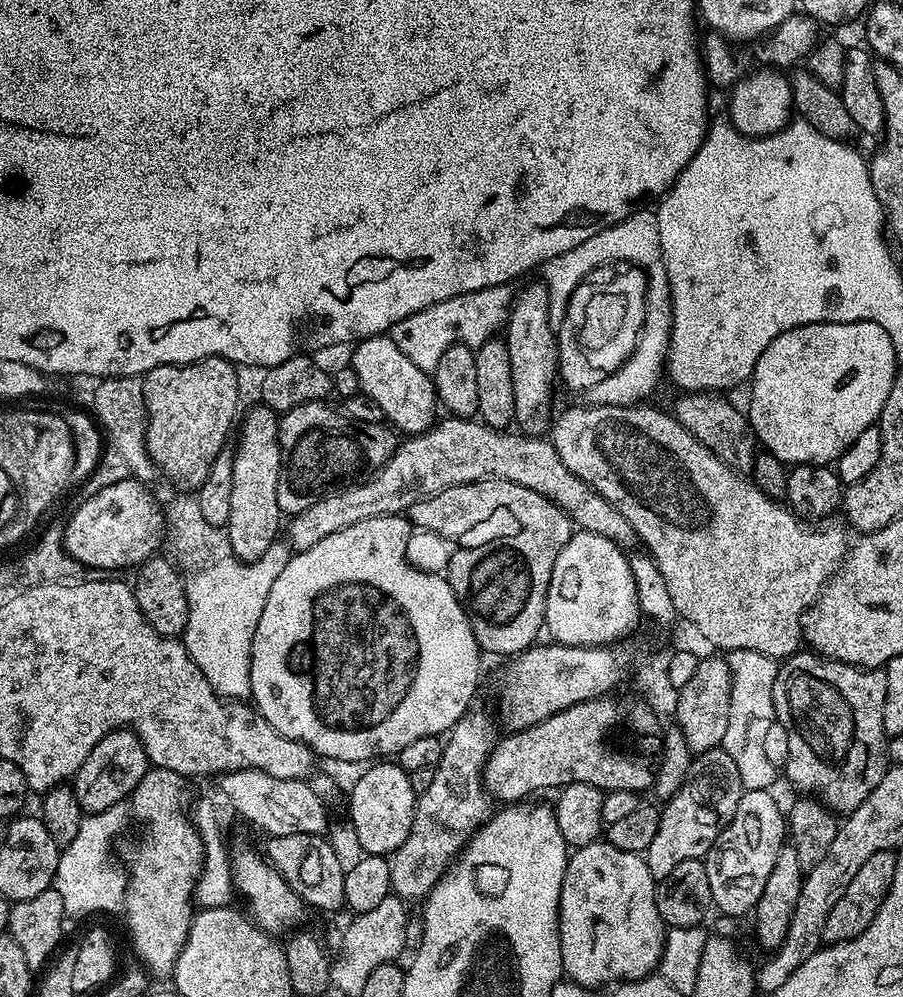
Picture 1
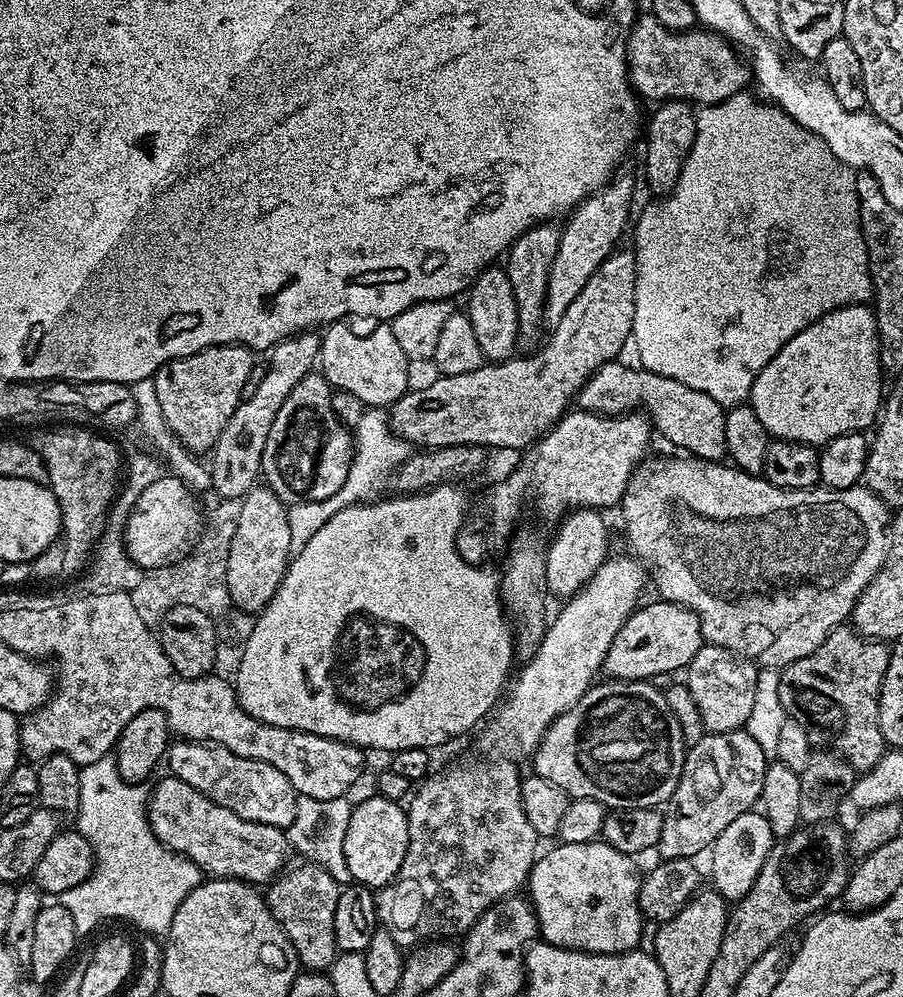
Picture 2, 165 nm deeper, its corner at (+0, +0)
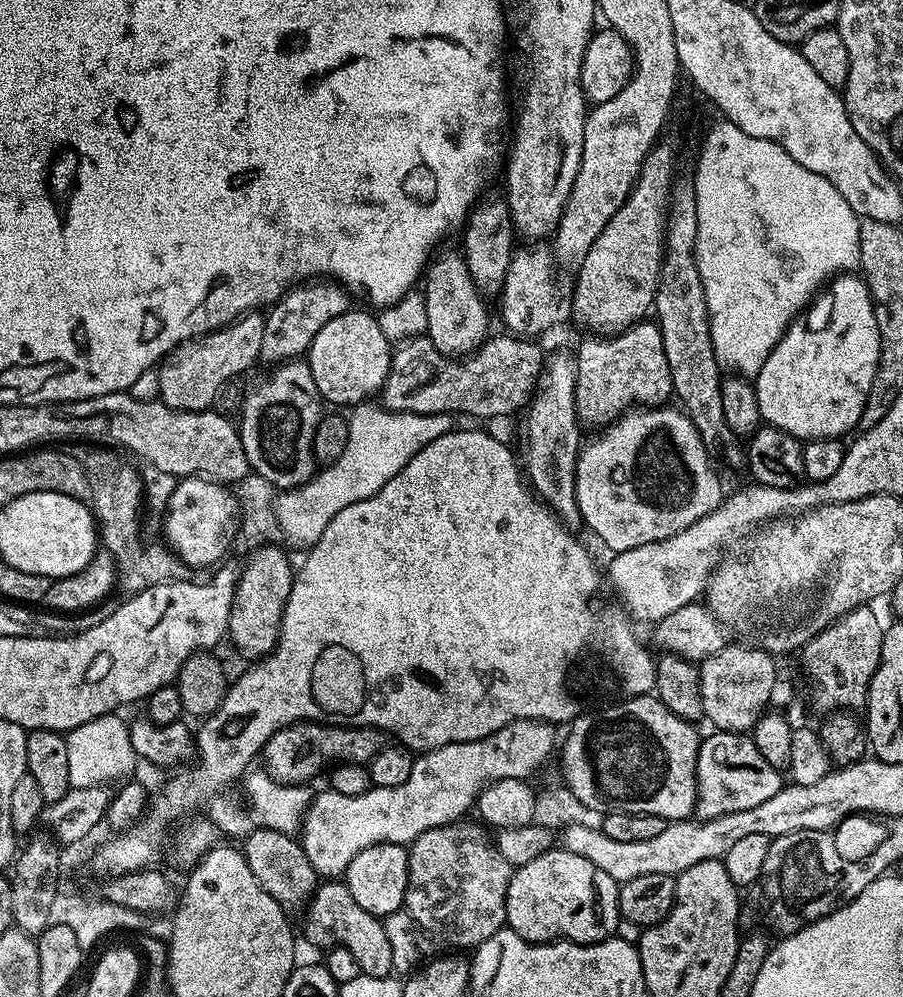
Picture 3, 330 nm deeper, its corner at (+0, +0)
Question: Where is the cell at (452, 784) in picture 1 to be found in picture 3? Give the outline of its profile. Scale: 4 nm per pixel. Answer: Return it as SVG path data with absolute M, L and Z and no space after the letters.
M457 822L454 824L443 824L441 828L431 828L430 830L426 830L418 837L417 840L412 841L410 847L408 848L408 889L406 890L406 898L404 899L404 906L399 908L398 910L394 910L394 914L390 914L389 916L383 917L382 923L384 929L386 930L386 938L390 938L390 954L392 955L392 966L393 969L397 973L404 972L403 974L411 974L416 972L417 969L420 968L425 962L432 960L435 957L439 957L445 954L455 953L457 950L464 950L460 948L468 948L467 950L475 950L479 948L482 942L486 942L486 938L490 938L495 932L499 932L501 928L505 927L506 924L506 890L508 889L508 883L510 882L510 878L512 877L514 866L510 861L500 851L497 850L495 843L490 842L489 837L488 840L483 836L482 833L479 832L478 829L475 828L472 824L464 824L468 822Z

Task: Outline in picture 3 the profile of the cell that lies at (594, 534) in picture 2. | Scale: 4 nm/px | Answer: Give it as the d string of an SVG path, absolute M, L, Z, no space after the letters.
M571 351L556 352L545 363L543 372L540 373L534 395L527 405L526 428L528 440L526 442L526 456L522 458L526 465L526 476L537 496L565 522L579 521L581 519L578 498L576 497L576 460L580 456L582 439L580 440L580 428L582 421L576 415L576 357Z

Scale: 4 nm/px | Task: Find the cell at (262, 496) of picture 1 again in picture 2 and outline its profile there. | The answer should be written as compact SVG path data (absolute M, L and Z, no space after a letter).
M267 486L250 489L238 504L238 526L234 542L230 542L230 558L226 562L226 586L233 609L244 614L259 614L274 598L293 555L290 546L288 508Z

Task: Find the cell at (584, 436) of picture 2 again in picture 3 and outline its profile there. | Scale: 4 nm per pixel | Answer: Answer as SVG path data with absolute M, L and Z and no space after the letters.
M655 322L633 324L625 332L617 332L615 334L588 334L588 337L581 342L580 349L575 349L574 355L576 357L576 415L580 417L585 425L596 424L595 426L607 426L613 420L617 420L619 416L623 416L633 406L660 406L667 401L664 400L667 396L671 397L673 395L670 366L666 362L666 350L662 346L660 326Z

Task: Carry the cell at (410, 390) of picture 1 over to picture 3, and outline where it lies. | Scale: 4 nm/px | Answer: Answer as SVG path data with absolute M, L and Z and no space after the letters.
M349 310L338 314L338 318L330 318L322 330L314 338L314 342L308 347L306 359L310 366L310 374L314 374L314 386L318 386L321 397L332 404L348 404L355 406L365 403L374 397L384 387L387 375L390 374L393 345L382 334L382 326L375 315L368 312L355 312Z

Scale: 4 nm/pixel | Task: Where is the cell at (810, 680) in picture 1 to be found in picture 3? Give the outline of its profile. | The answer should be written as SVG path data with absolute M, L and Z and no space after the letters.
M861 606L850 610L845 616L840 616L832 624L826 626L817 634L814 638L810 638L810 642L805 644L802 649L802 655L804 655L804 672L808 675L808 696L812 699L812 704L816 708L821 708L821 713L827 714L833 710L860 710L867 705L868 702L868 687L878 666L880 665L880 655L882 654L882 642L884 641L885 625L880 624L880 620L876 617L876 612L872 606Z

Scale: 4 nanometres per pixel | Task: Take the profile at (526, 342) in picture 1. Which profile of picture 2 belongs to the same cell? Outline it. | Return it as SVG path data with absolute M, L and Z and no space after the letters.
M552 222L535 224L527 228L506 253L506 271L510 278L510 286L514 286L514 302L518 306L518 326L520 335L526 341L532 340L540 332L540 324L545 323L544 303L546 302L546 286L550 282L550 266L554 262L554 254L558 254L558 242L561 229Z

